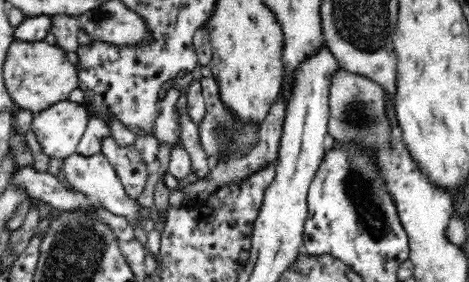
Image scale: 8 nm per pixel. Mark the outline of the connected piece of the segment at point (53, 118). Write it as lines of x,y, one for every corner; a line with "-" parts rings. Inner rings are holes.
67,99
34,113
31,130
47,156
63,160
76,152
88,118
83,104

